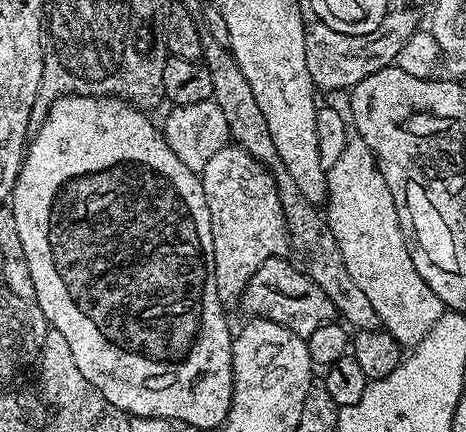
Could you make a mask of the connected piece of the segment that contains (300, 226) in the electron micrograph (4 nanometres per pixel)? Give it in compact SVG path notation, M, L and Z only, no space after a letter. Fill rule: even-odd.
M201 34L202 62L204 68L210 73L210 85L212 86L212 99L222 109L226 117L226 125L231 142L237 147L246 149L250 157L254 157L265 167L272 180L276 182L278 197L282 205L282 213L288 230L288 254L287 258L330 301L334 301L334 309L337 316L349 328L356 331L374 331L380 327L378 313L374 313L374 305L354 285L354 277L346 270L346 261L342 261L342 253L338 249L338 241L334 241L334 233L328 227L328 220L315 205L306 201L302 193L298 193L298 185L294 185L294 177L286 173L286 165L282 165L282 157L278 157L278 149L274 149L274 141L270 137L270 129L266 129L266 117L262 117L262 109L258 109L258 101L254 101L254 92L250 90L250 84L246 77L242 77L242 69L238 69L238 61L234 61L231 51L227 47L218 45L207 34ZM320 211L320 213L319 213Z

